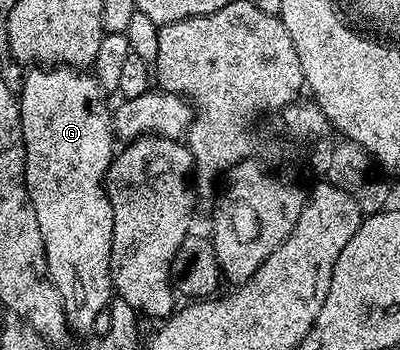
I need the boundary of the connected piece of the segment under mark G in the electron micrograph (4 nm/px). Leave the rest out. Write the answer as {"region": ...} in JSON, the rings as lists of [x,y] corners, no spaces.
{"region":[[[56,65],[46,69],[31,69],[23,79],[23,88],[18,88],[19,108],[21,109],[21,129],[25,141],[25,153],[27,154],[27,192],[33,201],[33,209],[37,209],[37,225],[41,225],[41,241],[45,241],[45,257],[47,258],[47,273],[50,275],[57,293],[61,293],[61,301],[65,305],[65,317],[72,332],[86,331],[91,333],[97,313],[107,309],[108,303],[113,298],[113,284],[111,281],[111,246],[113,245],[113,205],[109,205],[109,197],[105,180],[107,170],[113,158],[111,143],[113,144],[113,132],[111,129],[111,111],[102,103],[105,92],[95,80],[94,74],[83,69]]]}

